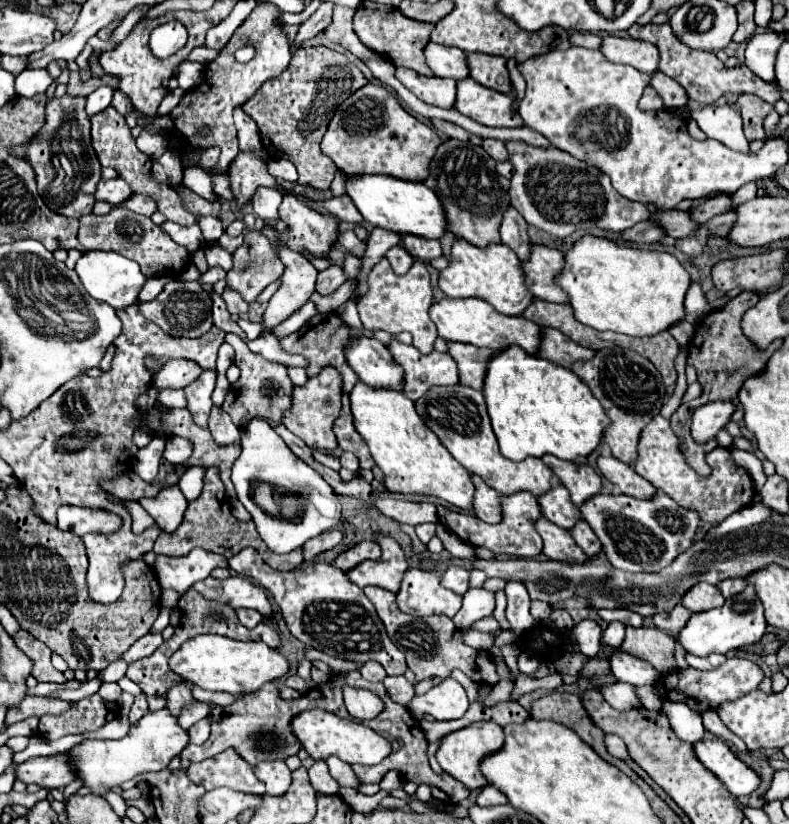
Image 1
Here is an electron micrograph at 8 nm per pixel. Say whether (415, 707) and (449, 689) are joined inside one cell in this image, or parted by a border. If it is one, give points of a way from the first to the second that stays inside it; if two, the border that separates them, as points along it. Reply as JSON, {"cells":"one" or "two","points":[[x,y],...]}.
{"cells":"one","points":[[433,708]]}

